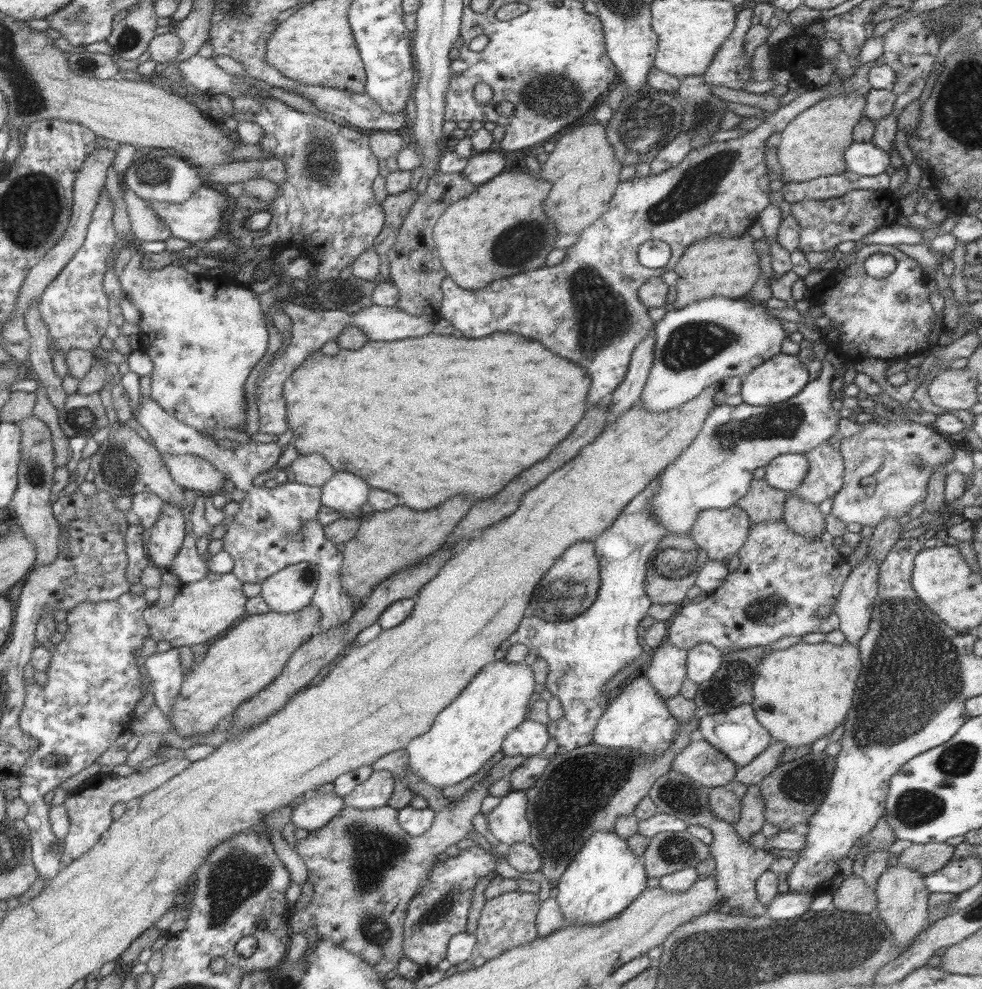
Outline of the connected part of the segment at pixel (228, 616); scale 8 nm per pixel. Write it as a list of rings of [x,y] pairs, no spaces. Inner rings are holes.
[[[208,573],[197,582],[181,584],[176,589],[171,604],[161,607],[155,603],[147,605],[142,612],[148,624],[150,638],[154,641],[165,640],[171,647],[191,646],[213,640],[215,634],[233,626],[239,616],[243,616],[246,596],[242,582],[232,573]]]

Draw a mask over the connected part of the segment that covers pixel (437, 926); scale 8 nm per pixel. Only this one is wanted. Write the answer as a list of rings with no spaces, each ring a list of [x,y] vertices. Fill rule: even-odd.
[[[471,845],[469,848],[459,849],[455,856],[448,856],[446,860],[433,863],[425,884],[409,900],[406,908],[401,950],[407,960],[415,962],[421,970],[425,970],[435,968],[446,958],[448,940],[454,934],[465,932],[473,887],[483,876],[495,872],[497,858],[501,860],[504,857],[498,857],[493,851],[484,850],[479,845]]]

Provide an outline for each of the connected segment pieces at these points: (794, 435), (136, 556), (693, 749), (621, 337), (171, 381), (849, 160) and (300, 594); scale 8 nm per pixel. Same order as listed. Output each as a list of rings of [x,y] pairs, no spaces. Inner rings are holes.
[[[825,359],[821,360],[821,363],[822,369],[819,376],[805,384],[795,396],[783,402],[767,406],[751,406],[745,403],[730,406],[722,403],[715,405],[708,412],[697,436],[685,450],[680,452],[672,464],[659,472],[660,487],[648,500],[650,513],[665,527],[667,533],[688,534],[699,511],[723,510],[735,505],[735,501],[747,492],[753,470],[767,466],[768,462],[776,456],[787,453],[807,453],[824,440],[837,434],[839,411],[833,409],[834,402],[829,399],[829,386],[834,376],[834,369]]]
[[[128,525],[124,534],[124,549],[128,558],[126,577],[130,584],[139,583],[142,570],[151,564],[141,543],[143,530],[141,525]]]
[[[696,736],[674,757],[671,769],[710,789],[734,780],[738,766]]]
[[[807,86],[801,89],[797,97],[770,112],[762,123],[743,136],[711,141],[699,148],[692,148],[679,164],[667,170],[656,175],[634,174],[619,182],[602,217],[585,228],[573,246],[565,248],[566,257],[559,264],[494,280],[480,289],[461,288],[446,276],[440,284],[442,299],[438,316],[447,320],[464,338],[483,338],[501,332],[541,342],[553,354],[587,370],[591,386],[585,396],[585,406],[589,408],[602,403],[603,398],[624,379],[635,347],[656,325],[647,315],[648,307],[638,299],[638,288],[652,276],[674,271],[685,247],[696,240],[715,234],[729,238],[739,236],[756,222],[760,212],[770,204],[769,180],[772,175],[765,165],[765,140],[773,132],[781,132],[801,111],[825,98],[822,87]],[[651,239],[662,240],[670,246],[670,260],[659,270],[643,267],[637,260],[639,245]]]
[[[131,256],[118,282],[140,314],[138,349],[153,363],[150,397],[202,435],[210,436],[213,428],[245,423],[243,384],[267,348],[259,290],[241,286],[225,272],[221,276],[189,274],[174,263],[160,270],[143,270],[143,256]]]
[[[852,141],[845,149],[844,163],[847,171],[859,176],[875,176],[890,170],[889,153],[870,142]]]
[[[290,564],[260,582],[260,595],[270,611],[295,612],[310,604],[317,584],[317,565]]]

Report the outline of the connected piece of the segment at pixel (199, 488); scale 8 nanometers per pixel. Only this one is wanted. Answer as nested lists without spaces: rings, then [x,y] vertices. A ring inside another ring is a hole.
[[[161,454],[164,467],[168,468],[172,482],[182,489],[189,489],[198,494],[214,494],[222,490],[225,474],[204,458],[194,454]]]

